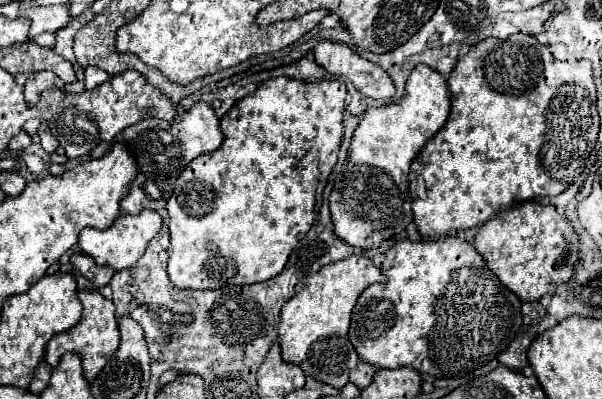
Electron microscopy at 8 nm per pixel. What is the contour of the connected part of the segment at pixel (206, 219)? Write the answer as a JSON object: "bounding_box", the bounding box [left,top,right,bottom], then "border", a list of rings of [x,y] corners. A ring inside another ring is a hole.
{"bounding_box":[167,76,347,290],"border":[[[283,76],[283,78],[271,78],[271,80],[263,82],[255,92],[251,92],[249,96],[235,102],[235,106],[221,118],[221,130],[225,134],[223,144],[211,154],[197,156],[183,170],[183,174],[177,178],[173,196],[167,200],[169,236],[171,236],[171,246],[167,250],[169,252],[167,272],[169,272],[171,282],[177,288],[213,290],[213,288],[223,288],[223,286],[255,284],[255,282],[263,282],[263,280],[269,280],[269,278],[277,276],[285,268],[291,252],[295,250],[299,240],[309,232],[309,228],[313,226],[313,222],[317,218],[317,214],[315,214],[317,192],[323,192],[323,188],[327,184],[327,176],[331,174],[331,170],[337,162],[337,154],[339,154],[339,146],[341,146],[341,138],[343,138],[341,122],[343,122],[343,112],[345,112],[345,100],[347,100],[347,86],[345,86],[343,80],[301,82],[301,80],[289,80],[289,78]]]}

